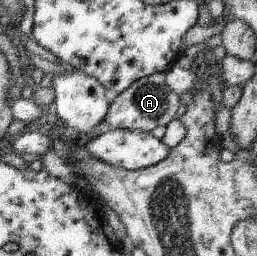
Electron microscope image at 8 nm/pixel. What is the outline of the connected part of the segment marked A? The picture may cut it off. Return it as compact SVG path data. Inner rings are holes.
M155 73L149 77L135 81L125 92L119 94L106 114L106 122L113 128L129 129L130 131L143 131L150 133L157 126L167 126L177 114L181 98L166 83L166 73Z

